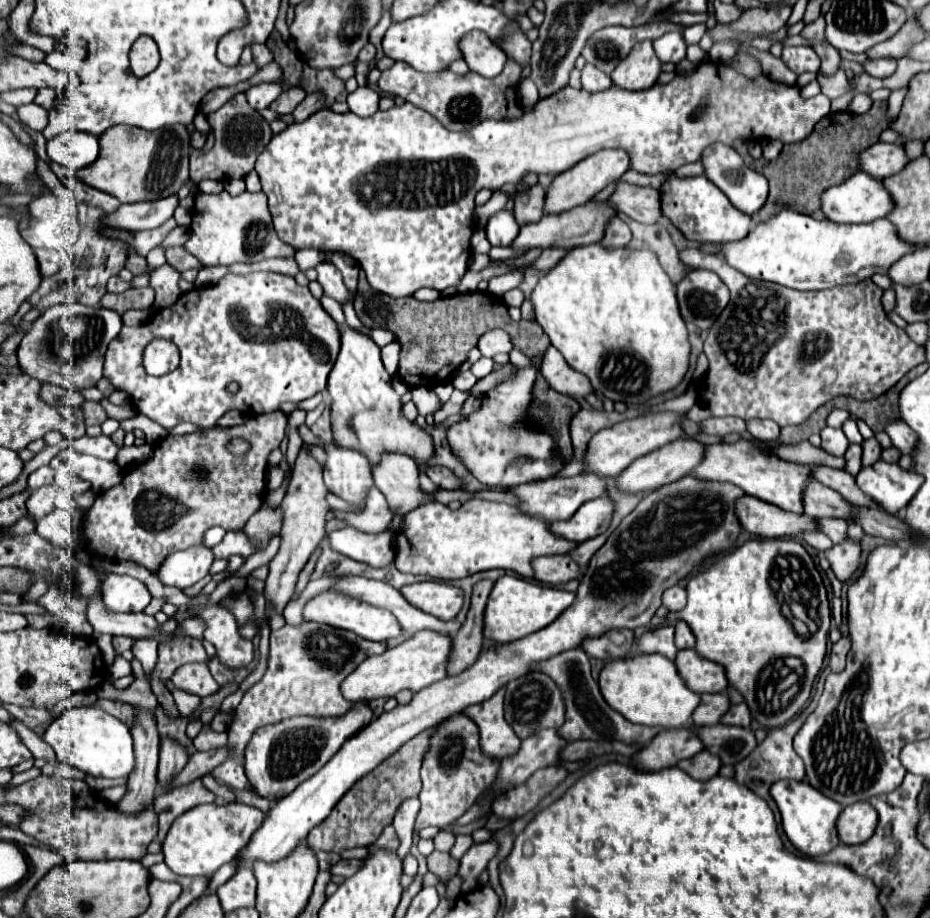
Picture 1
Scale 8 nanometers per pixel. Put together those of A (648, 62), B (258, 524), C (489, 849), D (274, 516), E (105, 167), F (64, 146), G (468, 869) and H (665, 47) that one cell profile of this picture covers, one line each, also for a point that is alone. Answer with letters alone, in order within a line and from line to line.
A
B D
C G
E
F
H

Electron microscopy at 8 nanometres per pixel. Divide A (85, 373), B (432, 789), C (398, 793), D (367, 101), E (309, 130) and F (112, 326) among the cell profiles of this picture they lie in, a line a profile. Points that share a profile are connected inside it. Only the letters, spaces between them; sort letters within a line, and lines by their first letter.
A F
B
C
D
E

